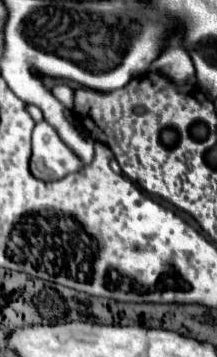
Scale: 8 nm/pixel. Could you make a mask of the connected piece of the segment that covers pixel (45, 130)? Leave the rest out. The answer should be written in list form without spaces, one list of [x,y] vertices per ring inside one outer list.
[[[45,120],[33,130],[33,156],[31,174],[43,180],[59,180],[71,172],[85,168],[81,158],[69,150],[69,146],[59,138],[55,128]]]

